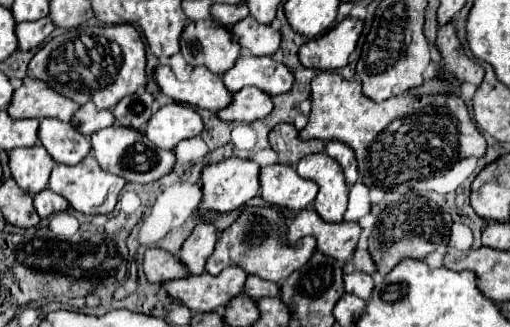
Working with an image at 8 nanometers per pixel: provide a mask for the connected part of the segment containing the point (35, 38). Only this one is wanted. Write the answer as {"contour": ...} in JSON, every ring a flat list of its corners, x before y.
{"contour":[[48,17,38,19,34,23,20,23,20,25,16,25,18,49,20,51,38,49,52,31,54,31,54,23]]}

